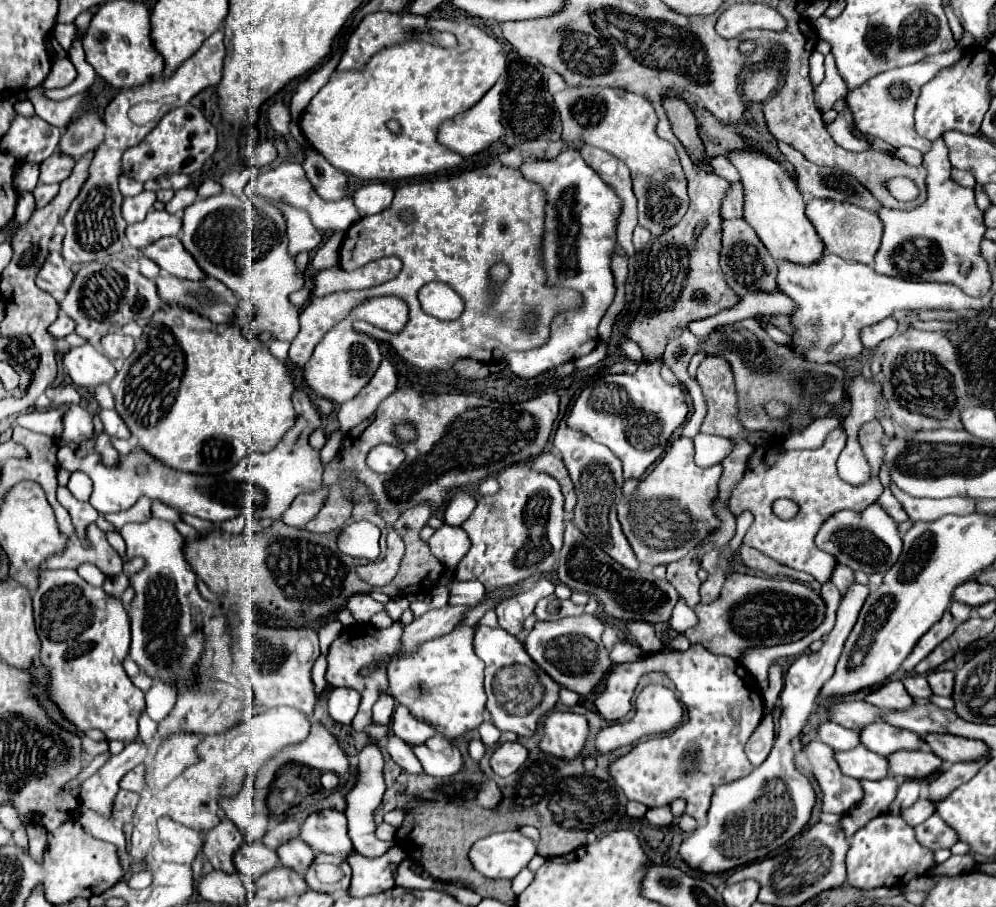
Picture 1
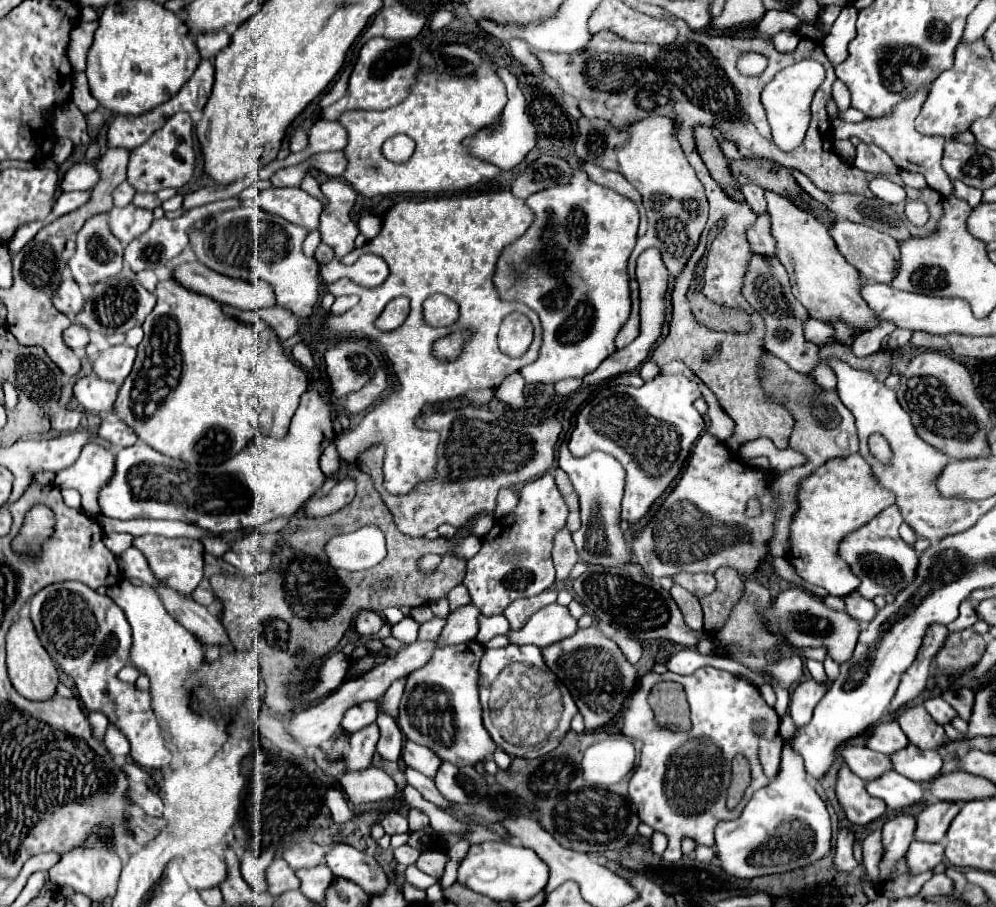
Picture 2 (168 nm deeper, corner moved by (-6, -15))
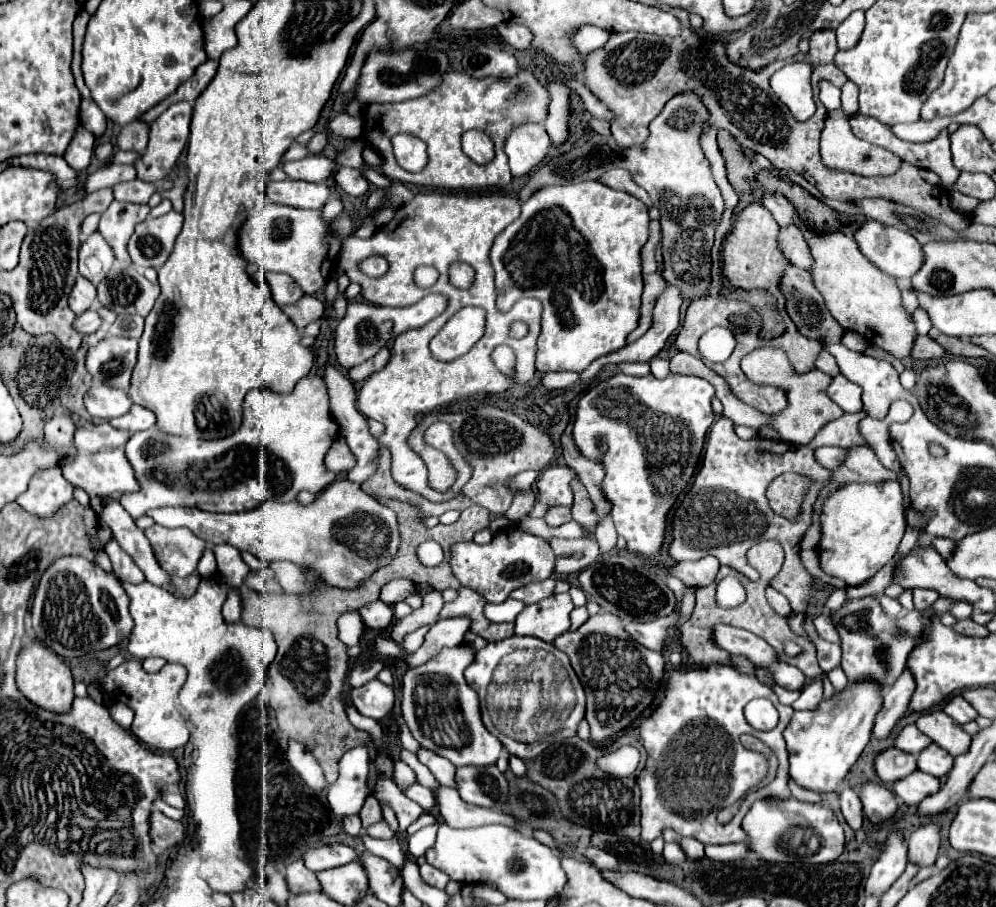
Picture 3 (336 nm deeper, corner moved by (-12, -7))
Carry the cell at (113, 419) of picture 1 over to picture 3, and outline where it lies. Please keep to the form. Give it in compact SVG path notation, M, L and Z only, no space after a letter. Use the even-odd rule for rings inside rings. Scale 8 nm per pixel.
M133 405L129 409L129 413L117 417L117 419L111 419L109 421L115 429L121 429L121 431L129 431L129 433L137 433L137 431L143 431L143 429L151 429L155 425L155 415L151 411L147 411L145 407L139 407L139 405Z

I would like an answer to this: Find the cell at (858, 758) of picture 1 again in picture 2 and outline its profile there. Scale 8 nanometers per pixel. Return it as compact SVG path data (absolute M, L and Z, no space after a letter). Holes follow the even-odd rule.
M889 771L875 781L867 781L867 791L873 797L879 797L891 809L903 809L919 803L925 797L921 783L915 783L897 771Z

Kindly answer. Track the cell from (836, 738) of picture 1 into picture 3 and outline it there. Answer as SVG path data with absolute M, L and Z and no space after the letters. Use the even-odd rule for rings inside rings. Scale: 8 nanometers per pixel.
M885 749L875 757L875 773L883 783L893 783L895 779L901 779L903 775L909 775L915 771L915 755L905 753L901 749Z

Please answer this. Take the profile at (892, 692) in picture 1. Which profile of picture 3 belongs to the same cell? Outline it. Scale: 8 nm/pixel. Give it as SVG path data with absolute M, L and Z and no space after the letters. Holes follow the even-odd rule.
M943 711L923 713L919 715L915 725L921 733L925 733L933 743L937 743L941 749L945 749L953 757L961 755L971 745L971 737L961 729L959 723L955 723Z

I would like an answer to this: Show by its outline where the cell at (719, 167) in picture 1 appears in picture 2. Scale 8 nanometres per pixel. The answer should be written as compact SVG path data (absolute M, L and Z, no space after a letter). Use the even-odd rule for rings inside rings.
M743 185L741 187L743 195L745 195L745 201L749 203L749 207L761 215L761 213L767 213L767 203L765 203L765 189L757 187L757 185Z

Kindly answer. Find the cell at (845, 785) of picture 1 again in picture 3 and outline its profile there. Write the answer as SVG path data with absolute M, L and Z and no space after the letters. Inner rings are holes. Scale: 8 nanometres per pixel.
M875 781L863 783L859 799L863 803L865 817L873 823L887 821L895 813L895 795L889 789L885 789L881 783Z

